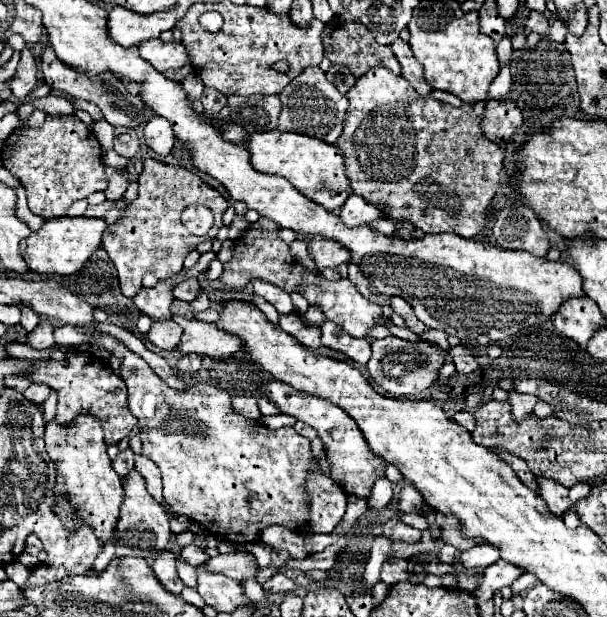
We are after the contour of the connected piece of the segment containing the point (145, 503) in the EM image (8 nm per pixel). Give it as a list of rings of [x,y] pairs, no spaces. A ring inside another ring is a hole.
[[[131,469],[127,475],[125,475],[125,483],[123,483],[123,489],[125,489],[125,501],[121,505],[121,515],[117,519],[117,527],[113,531],[113,539],[111,539],[111,547],[105,547],[103,553],[95,559],[93,563],[93,571],[101,571],[111,559],[115,557],[143,557],[143,559],[149,559],[153,561],[169,543],[171,539],[171,529],[169,529],[169,521],[167,521],[167,515],[165,515],[165,509],[161,507],[161,503],[157,503],[147,487],[145,487],[145,479],[139,475],[137,469]]]

